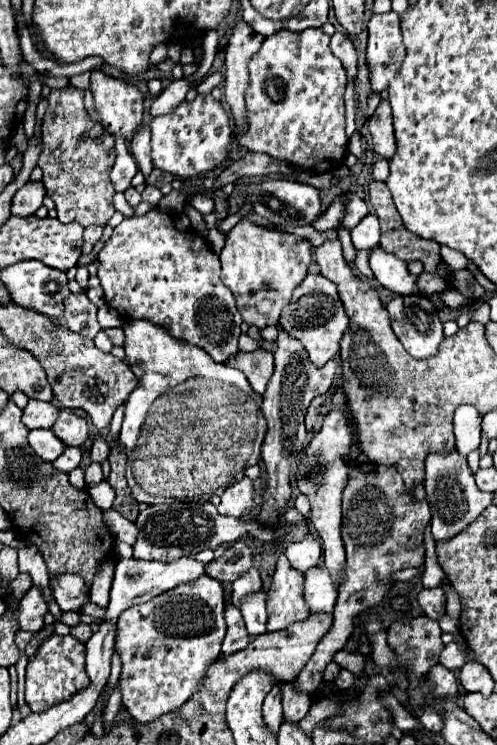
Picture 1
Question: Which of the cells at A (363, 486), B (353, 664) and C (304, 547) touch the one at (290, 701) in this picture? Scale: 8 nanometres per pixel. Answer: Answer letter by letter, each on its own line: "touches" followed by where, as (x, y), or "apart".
A: touches (300, 691)
B: apart
C: apart

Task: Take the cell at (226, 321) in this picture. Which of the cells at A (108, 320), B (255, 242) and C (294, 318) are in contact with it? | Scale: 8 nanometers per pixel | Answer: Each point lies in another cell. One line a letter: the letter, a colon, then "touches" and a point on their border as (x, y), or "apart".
A: touches (115, 310)
B: touches (229, 289)
C: apart

